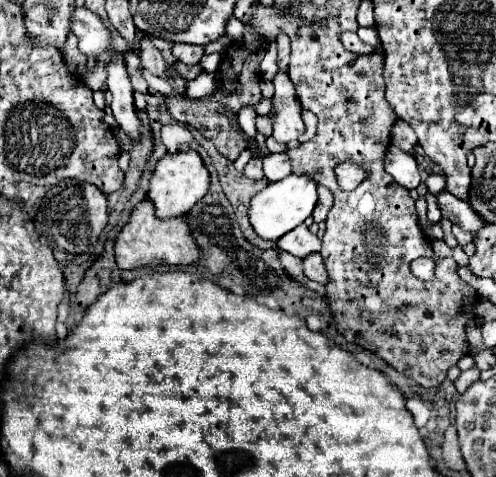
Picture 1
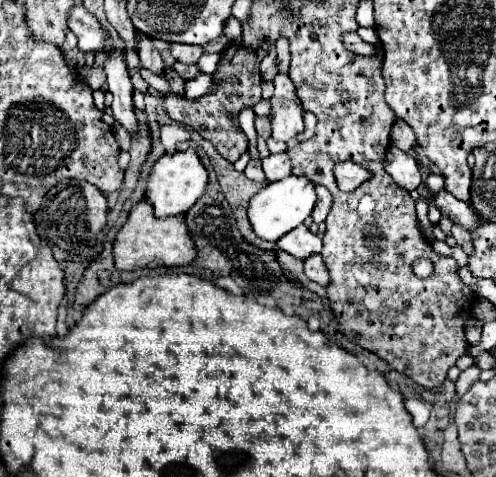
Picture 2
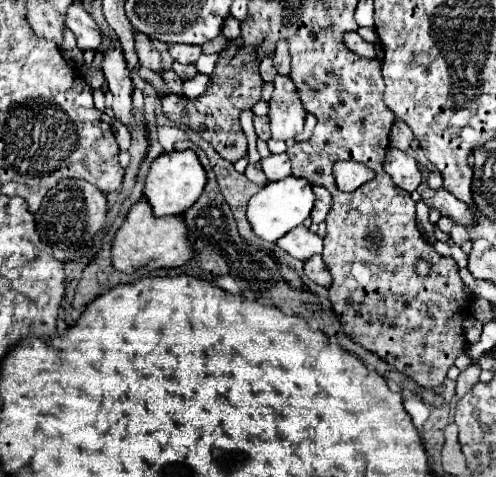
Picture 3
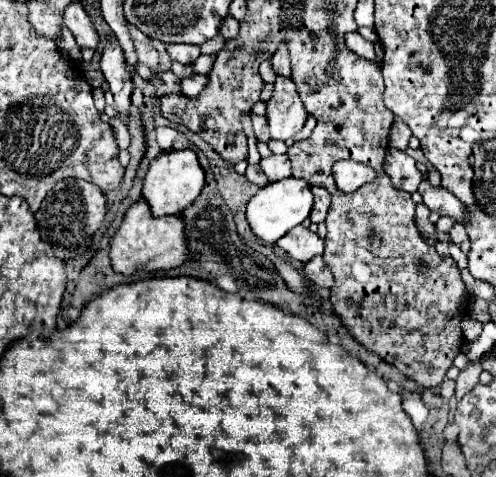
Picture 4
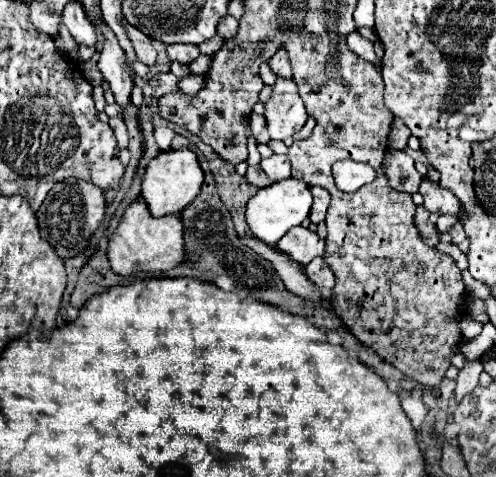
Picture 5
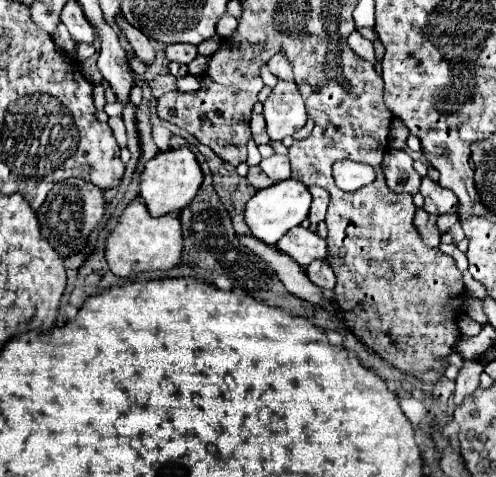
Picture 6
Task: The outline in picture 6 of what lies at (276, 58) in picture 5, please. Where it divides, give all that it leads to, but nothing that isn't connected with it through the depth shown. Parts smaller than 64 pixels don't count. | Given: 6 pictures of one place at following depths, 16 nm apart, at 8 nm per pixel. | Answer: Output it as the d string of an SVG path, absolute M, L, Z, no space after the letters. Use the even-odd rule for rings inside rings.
M276 54L270 62L268 62L268 70L280 78L280 80L288 80L288 82L294 82L294 74L292 74L292 68L288 64L288 60L282 56L282 54Z

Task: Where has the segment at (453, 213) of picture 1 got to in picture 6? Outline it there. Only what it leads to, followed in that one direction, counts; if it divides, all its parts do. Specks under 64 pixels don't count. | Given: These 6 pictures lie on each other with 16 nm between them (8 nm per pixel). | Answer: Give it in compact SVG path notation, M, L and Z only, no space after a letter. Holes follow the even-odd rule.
M428 176L422 178L420 194L424 196L424 210L428 214L446 214L458 210L458 198L452 190L442 188L438 182L430 180Z

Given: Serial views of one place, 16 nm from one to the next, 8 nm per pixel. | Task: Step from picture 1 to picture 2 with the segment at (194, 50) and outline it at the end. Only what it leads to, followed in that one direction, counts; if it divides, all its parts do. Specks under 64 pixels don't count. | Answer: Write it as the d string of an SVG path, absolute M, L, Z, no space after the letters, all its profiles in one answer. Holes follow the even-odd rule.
M170 44L170 54L176 62L182 64L196 64L202 56L202 46L190 46L190 44Z

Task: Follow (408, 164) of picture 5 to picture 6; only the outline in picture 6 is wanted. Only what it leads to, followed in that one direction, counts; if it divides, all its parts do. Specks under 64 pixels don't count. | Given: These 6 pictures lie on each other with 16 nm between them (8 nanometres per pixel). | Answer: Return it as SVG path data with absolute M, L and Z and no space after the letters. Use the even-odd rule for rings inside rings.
M390 148L384 154L382 172L384 172L386 184L390 186L392 192L396 192L396 194L418 194L420 176L412 168L412 158L406 152Z

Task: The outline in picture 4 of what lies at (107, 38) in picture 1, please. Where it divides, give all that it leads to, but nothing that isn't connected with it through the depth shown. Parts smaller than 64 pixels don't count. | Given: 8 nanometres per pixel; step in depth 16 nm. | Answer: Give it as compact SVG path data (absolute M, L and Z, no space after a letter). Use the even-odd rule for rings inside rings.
M80 2L68 4L68 8L64 10L64 24L74 34L78 46L84 46L84 48L98 46L96 24L92 22L92 18L88 16L88 12L84 10L84 6Z

